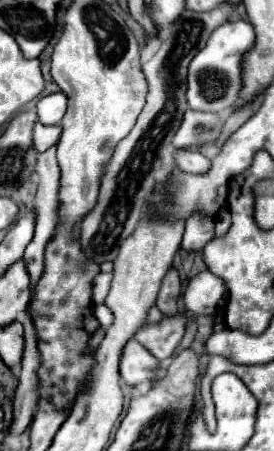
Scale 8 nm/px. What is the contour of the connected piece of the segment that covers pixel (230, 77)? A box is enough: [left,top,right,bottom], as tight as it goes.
[188,22,256,112]

